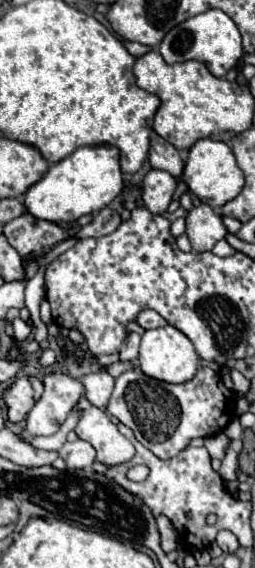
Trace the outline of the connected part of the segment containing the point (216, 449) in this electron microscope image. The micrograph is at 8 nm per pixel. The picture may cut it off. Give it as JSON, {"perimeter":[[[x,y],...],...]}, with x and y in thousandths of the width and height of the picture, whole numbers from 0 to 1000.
{"perimeter":[[[863,761],[863,764],[839,764],[839,768],[816,768],[808,771],[808,789],[824,796],[831,806],[878,806],[878,796],[886,796],[886,785],[894,785],[894,771]]]}

